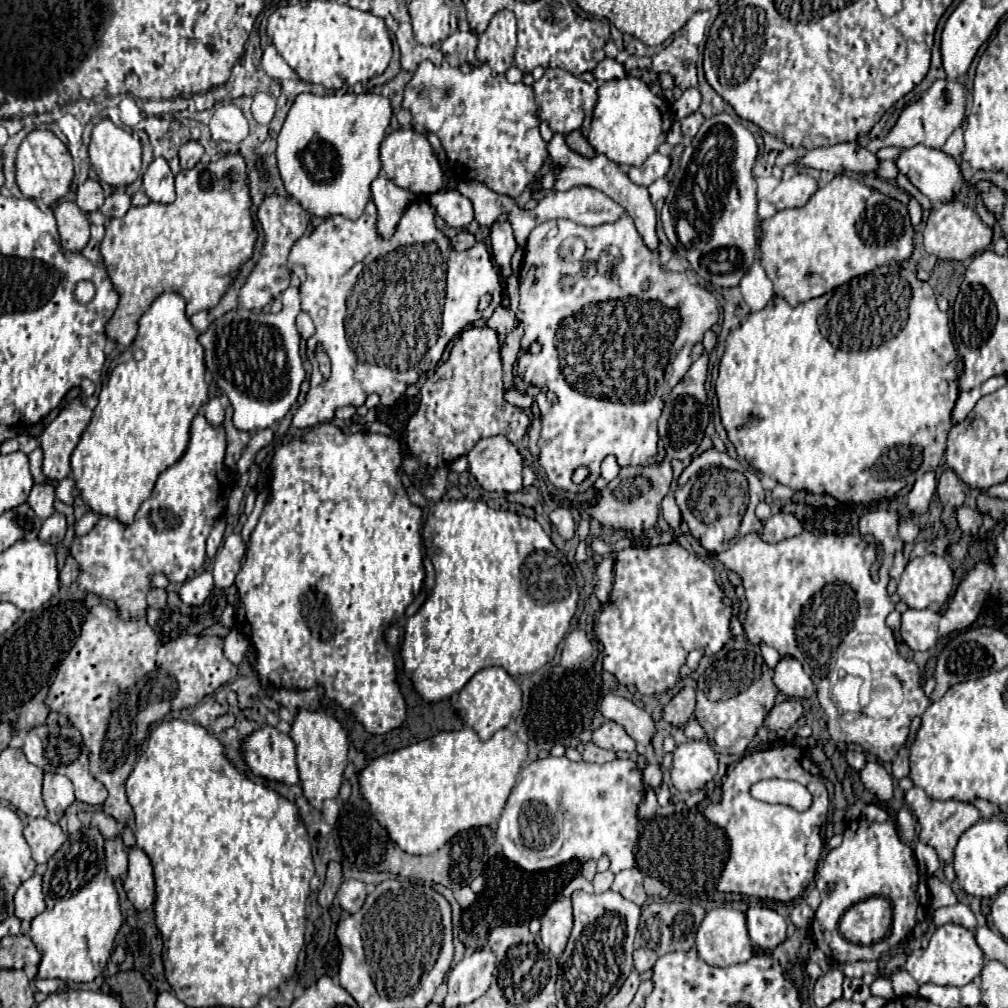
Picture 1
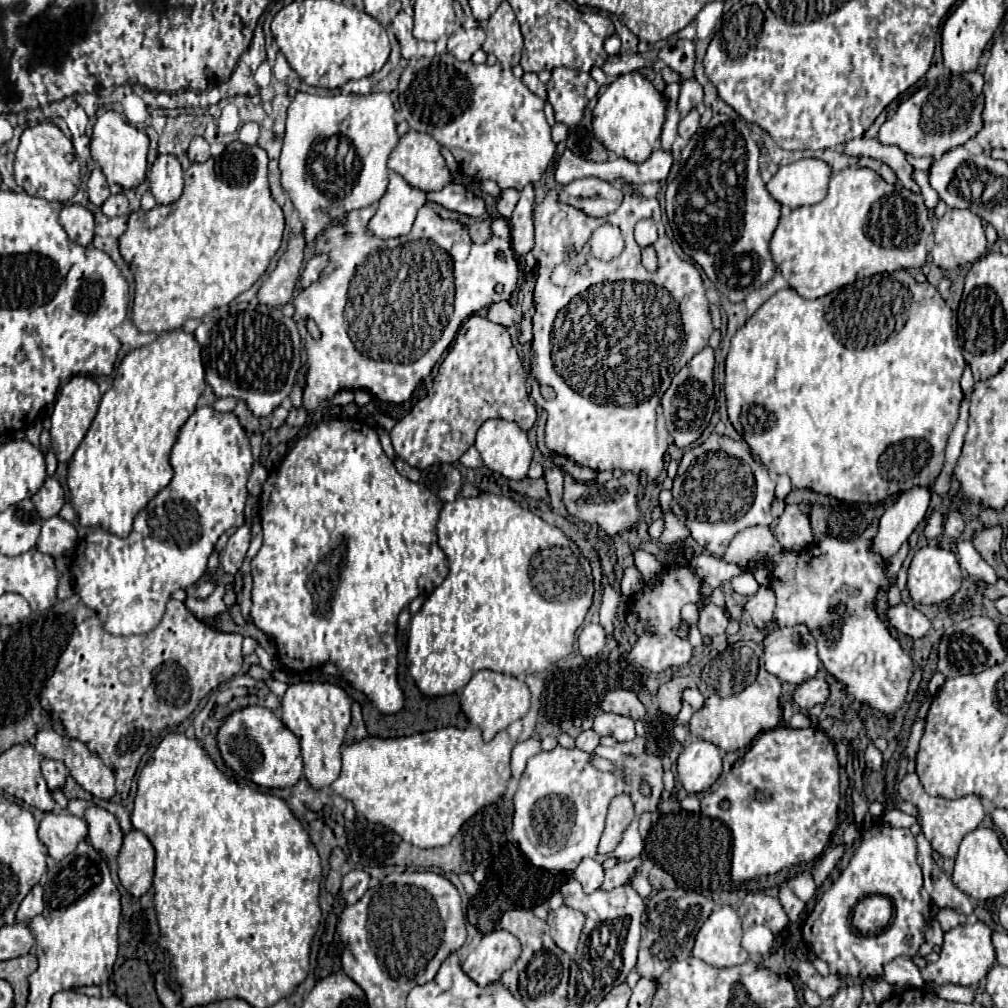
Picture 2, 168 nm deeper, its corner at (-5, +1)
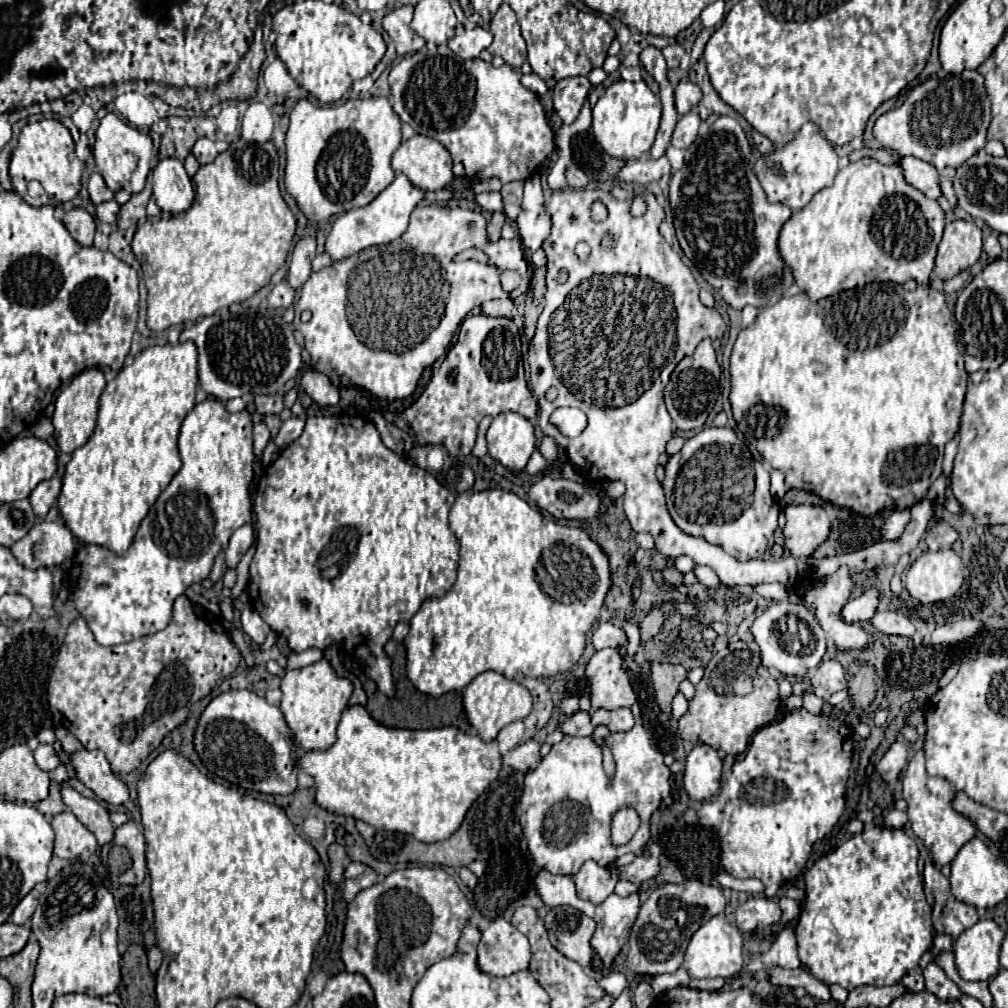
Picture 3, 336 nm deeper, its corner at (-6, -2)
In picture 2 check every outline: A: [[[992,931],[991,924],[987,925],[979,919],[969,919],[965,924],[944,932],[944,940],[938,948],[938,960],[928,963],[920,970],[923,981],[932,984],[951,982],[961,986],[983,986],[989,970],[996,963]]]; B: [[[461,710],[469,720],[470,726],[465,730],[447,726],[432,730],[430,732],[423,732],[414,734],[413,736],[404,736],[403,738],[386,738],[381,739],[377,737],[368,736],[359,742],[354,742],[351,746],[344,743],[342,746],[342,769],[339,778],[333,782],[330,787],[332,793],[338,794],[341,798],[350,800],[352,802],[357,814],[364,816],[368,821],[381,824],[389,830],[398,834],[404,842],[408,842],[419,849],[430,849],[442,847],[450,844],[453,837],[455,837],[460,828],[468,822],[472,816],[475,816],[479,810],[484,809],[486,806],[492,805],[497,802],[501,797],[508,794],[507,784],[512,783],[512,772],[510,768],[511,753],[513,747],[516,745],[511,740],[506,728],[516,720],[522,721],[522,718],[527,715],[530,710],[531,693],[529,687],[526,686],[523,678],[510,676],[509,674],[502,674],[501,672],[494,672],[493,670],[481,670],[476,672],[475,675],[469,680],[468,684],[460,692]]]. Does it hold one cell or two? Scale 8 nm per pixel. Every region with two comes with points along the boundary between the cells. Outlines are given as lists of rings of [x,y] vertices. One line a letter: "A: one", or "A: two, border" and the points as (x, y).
A: one
B: two, border (470, 726), (476, 726), (480, 730), (484, 741), (488, 741), (498, 731), (505, 731)

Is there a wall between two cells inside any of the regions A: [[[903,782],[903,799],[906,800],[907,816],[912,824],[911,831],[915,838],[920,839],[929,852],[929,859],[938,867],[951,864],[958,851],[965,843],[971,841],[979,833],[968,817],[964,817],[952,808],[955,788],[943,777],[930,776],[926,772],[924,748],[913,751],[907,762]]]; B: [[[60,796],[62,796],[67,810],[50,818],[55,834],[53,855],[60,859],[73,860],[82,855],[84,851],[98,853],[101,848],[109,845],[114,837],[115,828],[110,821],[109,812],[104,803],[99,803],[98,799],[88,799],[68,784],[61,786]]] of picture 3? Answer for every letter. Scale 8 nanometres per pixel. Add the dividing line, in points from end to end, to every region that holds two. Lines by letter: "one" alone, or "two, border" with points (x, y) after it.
A: one
B: two, border (67, 810), (93, 835), (100, 848)

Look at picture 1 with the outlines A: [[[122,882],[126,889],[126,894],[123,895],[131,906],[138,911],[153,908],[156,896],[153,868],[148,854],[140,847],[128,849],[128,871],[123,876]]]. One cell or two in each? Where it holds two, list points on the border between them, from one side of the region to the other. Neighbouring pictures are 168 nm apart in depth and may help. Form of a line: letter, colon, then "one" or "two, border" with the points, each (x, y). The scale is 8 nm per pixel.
A: one

